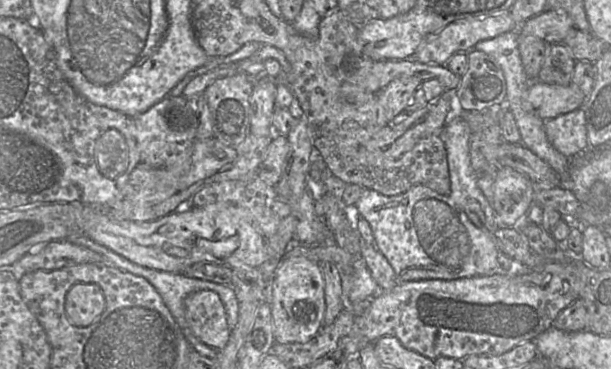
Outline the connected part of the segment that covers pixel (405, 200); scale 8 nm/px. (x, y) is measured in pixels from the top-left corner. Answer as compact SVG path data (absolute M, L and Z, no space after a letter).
M452 115L451 118L447 121L445 126L439 132L439 137L442 139L445 145L446 154L447 154L447 162L448 162L448 170L449 170L449 178L450 178L450 192L448 195L443 195L435 190L426 187L424 185L414 185L406 192L385 196L380 194L375 190L365 189L362 193L361 197L354 204L354 207L357 211L357 217L365 219L371 227L373 233L373 244L375 247L386 257L392 268L394 269L397 282L406 282L406 281L418 281L418 280L426 280L426 279L442 279L442 280L453 280L465 277L474 277L474 276L490 276L495 273L499 273L499 261L500 261L500 252L498 246L494 239L491 236L491 233L484 227L482 222L482 227L476 226L467 216L465 211L467 211L468 201L473 199L470 195L466 194L462 189L462 170L466 168L466 157L469 155L469 138L470 138L471 129L468 123L464 118L457 115Z

